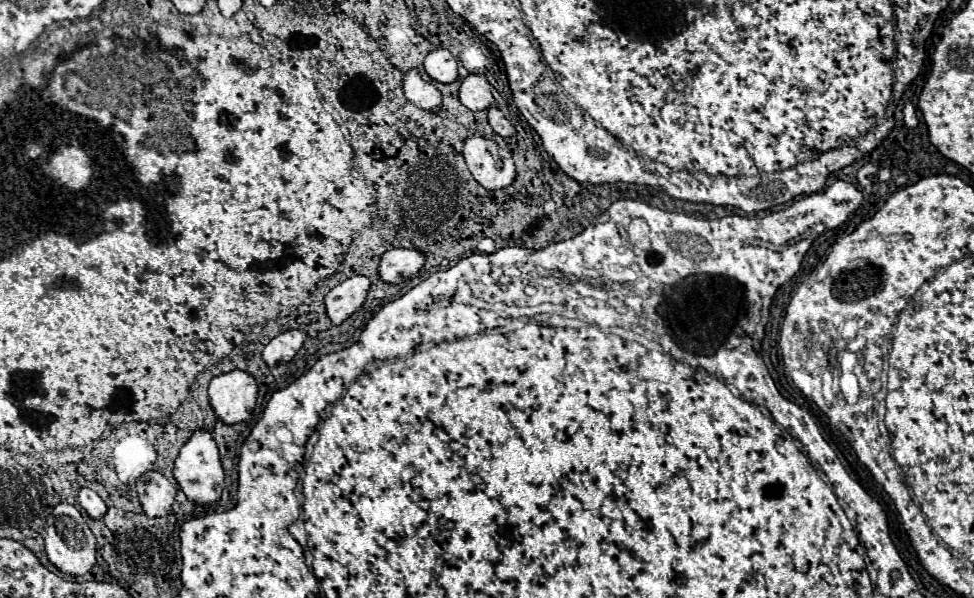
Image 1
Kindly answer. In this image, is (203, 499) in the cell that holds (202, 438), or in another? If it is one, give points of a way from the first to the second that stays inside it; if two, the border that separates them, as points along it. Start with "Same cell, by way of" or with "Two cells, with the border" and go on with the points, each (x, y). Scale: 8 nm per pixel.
Same cell, by way of (191, 457), (205, 486)

